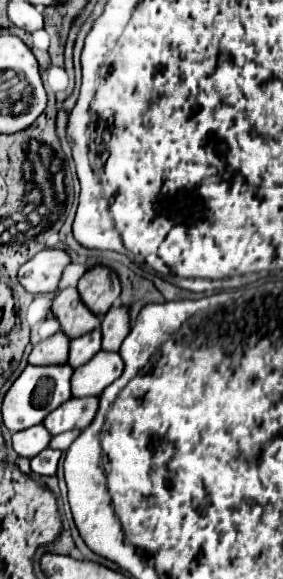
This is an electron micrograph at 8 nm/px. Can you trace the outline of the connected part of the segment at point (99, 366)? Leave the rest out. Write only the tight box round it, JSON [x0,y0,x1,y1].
[72,352,124,398]

